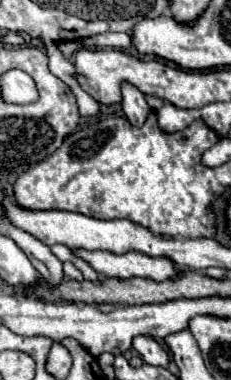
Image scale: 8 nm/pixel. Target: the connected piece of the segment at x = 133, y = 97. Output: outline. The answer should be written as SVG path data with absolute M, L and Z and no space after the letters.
M127 81L121 83L121 95L123 95L121 105L123 105L125 117L127 117L133 125L141 127L141 125L145 123L147 115L149 115L149 105L147 105L147 101L145 101L145 95L143 95L135 85L131 85L131 83L127 83Z

